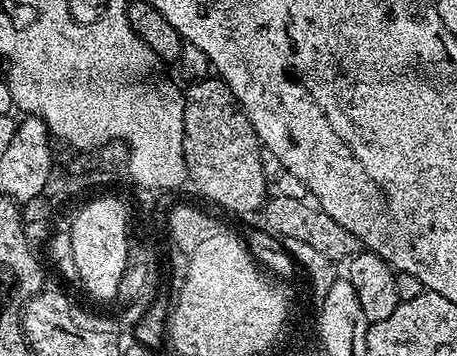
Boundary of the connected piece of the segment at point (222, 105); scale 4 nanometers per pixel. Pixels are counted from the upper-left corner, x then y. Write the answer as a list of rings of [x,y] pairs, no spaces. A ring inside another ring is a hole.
[[[205,78],[193,81],[188,88],[184,92],[183,145],[188,148],[191,187],[204,190],[202,198],[216,203],[219,209],[230,206],[231,215],[259,213],[268,200],[268,182],[264,148],[248,112],[224,80]]]

